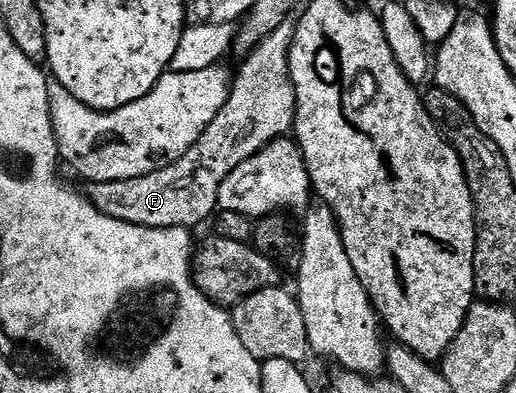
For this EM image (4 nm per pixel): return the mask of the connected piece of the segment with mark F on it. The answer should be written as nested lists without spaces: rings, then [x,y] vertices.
[[[290,24],[278,25],[265,40],[251,53],[242,58],[243,66],[234,70],[231,82],[231,93],[227,97],[225,107],[217,111],[217,119],[205,127],[201,139],[181,155],[173,163],[153,171],[149,175],[141,175],[137,179],[117,179],[109,183],[100,181],[90,182],[86,186],[85,195],[109,219],[121,219],[121,223],[133,223],[137,227],[153,227],[154,229],[186,229],[194,230],[194,225],[207,221],[219,209],[219,192],[221,183],[245,159],[257,155],[269,143],[286,138],[295,127],[295,88],[291,82],[289,71],[289,51],[291,50],[291,35],[293,29]]]

